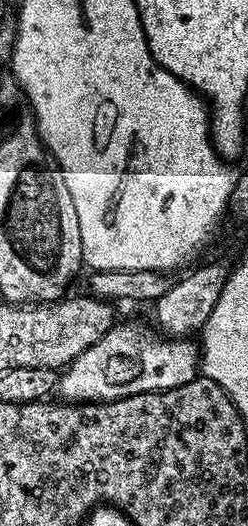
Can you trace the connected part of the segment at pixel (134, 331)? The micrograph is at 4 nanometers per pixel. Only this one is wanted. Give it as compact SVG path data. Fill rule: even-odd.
M114 324L104 339L92 343L88 351L65 366L56 390L57 396L62 396L59 398L66 403L119 401L121 397L184 387L184 383L199 376L200 349L195 342L193 345L193 340L171 339L147 325Z

